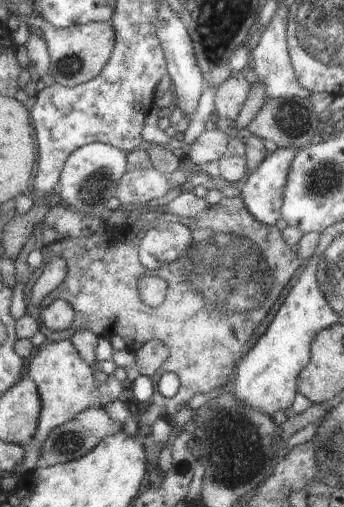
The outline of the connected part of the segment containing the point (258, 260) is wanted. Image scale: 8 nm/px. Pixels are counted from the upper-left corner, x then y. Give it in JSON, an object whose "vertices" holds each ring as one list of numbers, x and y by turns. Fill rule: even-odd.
{"vertices":[[239,196,221,199,215,210,206,216,183,219,183,224,191,229,192,244,188,244,183,255,175,260,176,264,172,263,156,270,144,268,139,261,138,243,145,235,147,227,131,229,124,226,116,232,101,231,89,237,64,237,41,248,42,262,37,272,40,272,48,264,48,260,55,256,64,258,68,266,64,282,44,297,42,307,60,299,68,302,75,312,74,322,68,330,51,331,41,325,39,331,46,336,48,342,68,340,78,330,87,328,97,337,105,339,118,334,124,340,128,340,128,348,132,348,132,330,140,332,144,340,148,340,148,336,156,336,156,340,161,340,168,346,168,358,152,376,152,384,156,385,162,374,174,372,179,378,180,390,172,398,168,398,160,395,156,387,154,396,150,398,150,404,146,406,144,412,142,411,141,417,139,411,133,408,133,413,140,424,152,425,160,418,171,420,179,408,188,404,190,398,198,392,211,392,223,387,228,382,228,376,234,372,234,368,243,357,242,346,252,338,254,330,266,318,266,314,278,300,280,292,303,262,286,244,280,229,276,225,268,226,256,220,246,210,246,205],[152,275,162,278,167,284,166,298,159,307,145,305,138,292,138,278]]}

